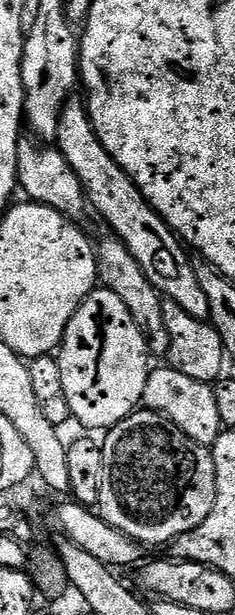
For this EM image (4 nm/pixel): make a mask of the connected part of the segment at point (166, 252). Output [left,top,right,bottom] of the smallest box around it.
[55,97,210,322]

